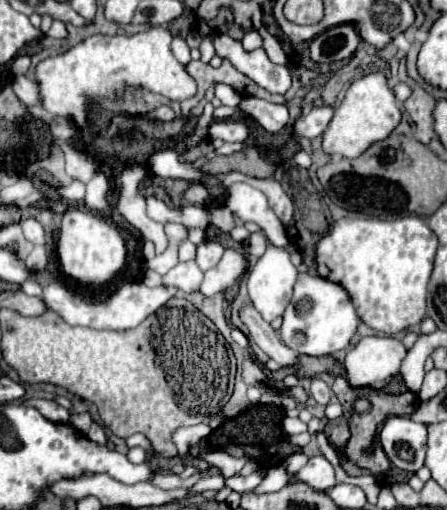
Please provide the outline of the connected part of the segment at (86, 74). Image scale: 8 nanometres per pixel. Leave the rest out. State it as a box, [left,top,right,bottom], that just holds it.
[29,27,195,127]

